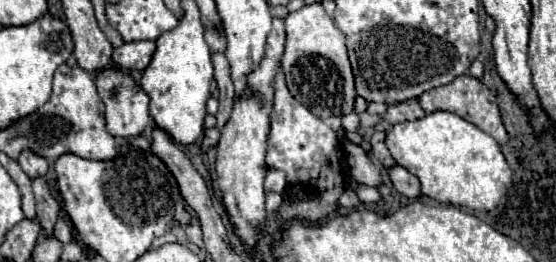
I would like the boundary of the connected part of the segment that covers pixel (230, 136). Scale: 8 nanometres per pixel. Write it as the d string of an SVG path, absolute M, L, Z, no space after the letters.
M274 18L272 32L266 40L266 54L264 60L256 70L248 74L248 88L252 94L236 96L234 108L228 118L228 122L220 130L220 142L216 146L216 174L218 174L218 186L222 190L224 206L230 214L230 222L236 230L236 234L248 244L254 246L258 238L258 226L264 222L266 210L264 210L264 178L266 178L266 146L268 146L268 134L270 134L270 110L274 104L274 78L278 72L280 58L284 54L284 42L286 42L286 30L284 20Z

